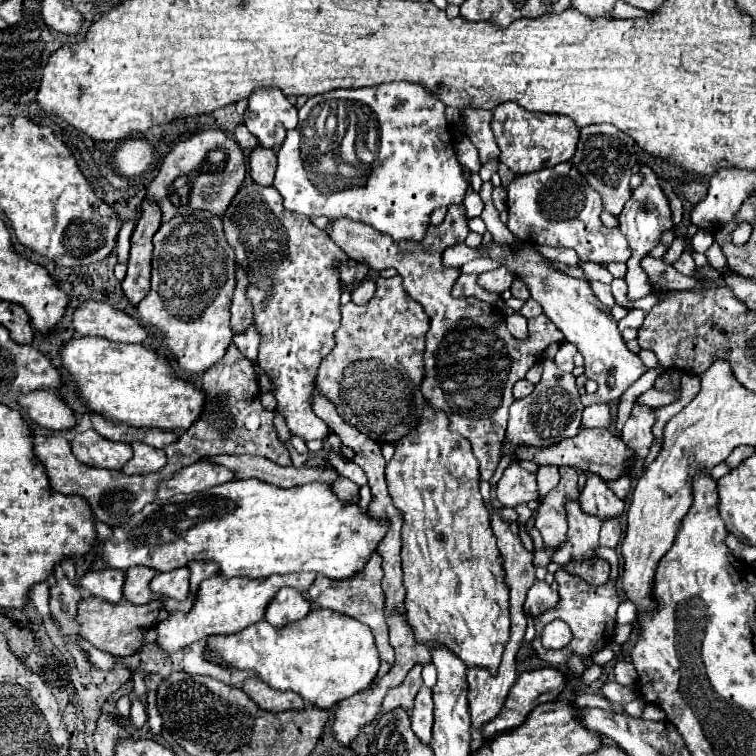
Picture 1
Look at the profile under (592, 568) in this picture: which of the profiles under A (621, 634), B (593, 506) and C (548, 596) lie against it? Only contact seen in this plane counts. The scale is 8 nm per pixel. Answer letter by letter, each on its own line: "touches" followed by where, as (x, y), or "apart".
A: apart
B: apart
C: apart

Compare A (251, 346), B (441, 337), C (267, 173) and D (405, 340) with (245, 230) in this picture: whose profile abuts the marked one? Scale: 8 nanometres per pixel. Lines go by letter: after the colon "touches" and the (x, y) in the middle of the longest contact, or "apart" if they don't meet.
A: touches (260, 340)
B: touches (334, 243)
C: touches (262, 185)
D: touches (333, 346)

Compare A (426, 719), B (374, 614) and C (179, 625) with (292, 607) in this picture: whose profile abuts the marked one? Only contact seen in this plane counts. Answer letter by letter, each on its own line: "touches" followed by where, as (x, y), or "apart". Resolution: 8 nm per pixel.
A: apart
B: touches (309, 599)
C: touches (276, 594)

